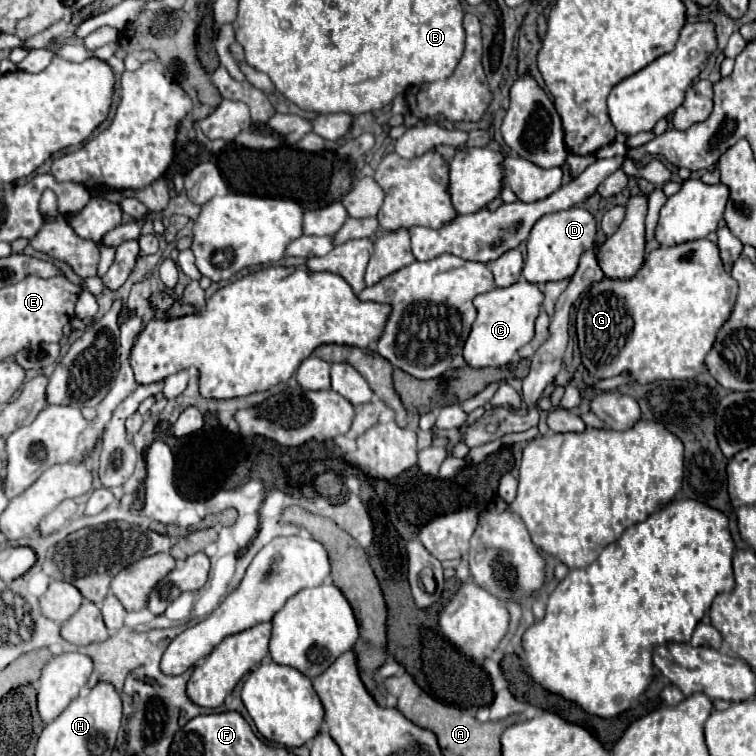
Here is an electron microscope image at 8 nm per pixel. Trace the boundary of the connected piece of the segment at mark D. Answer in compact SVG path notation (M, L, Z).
M578 206L542 216L534 224L528 236L528 254L526 254L522 276L534 284L546 284L546 282L570 278L578 268L580 256L594 246L596 232L598 230L596 230L594 216Z

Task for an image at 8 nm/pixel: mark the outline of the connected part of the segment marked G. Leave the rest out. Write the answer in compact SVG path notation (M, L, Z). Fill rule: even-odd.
M692 240L670 248L656 248L634 278L596 282L588 292L588 300L580 302L576 334L582 366L594 378L612 378L630 372L632 380L640 384L648 384L650 380L694 378L706 370L706 354L714 346L718 328L728 320L736 294L738 284L730 274L726 274L714 242Z

